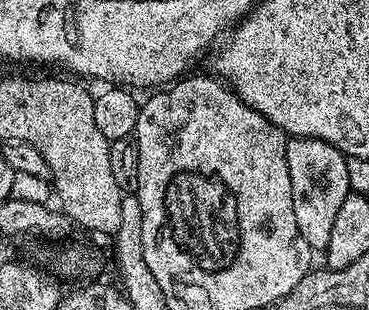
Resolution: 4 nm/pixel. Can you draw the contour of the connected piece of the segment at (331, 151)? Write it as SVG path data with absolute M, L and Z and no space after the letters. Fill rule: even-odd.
M287 138L288 177L292 177L292 205L302 225L302 236L311 249L324 249L332 233L336 213L351 198L347 156L319 139Z

